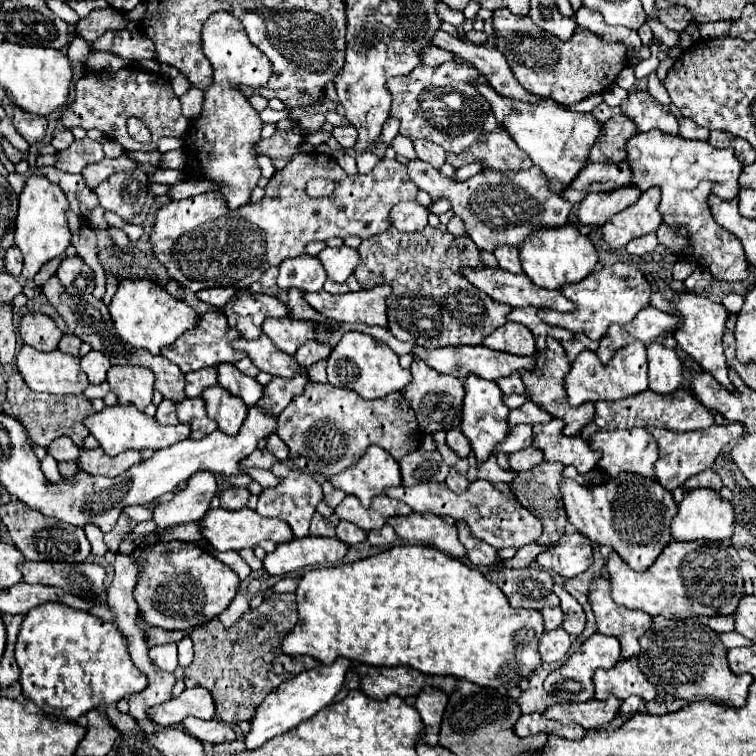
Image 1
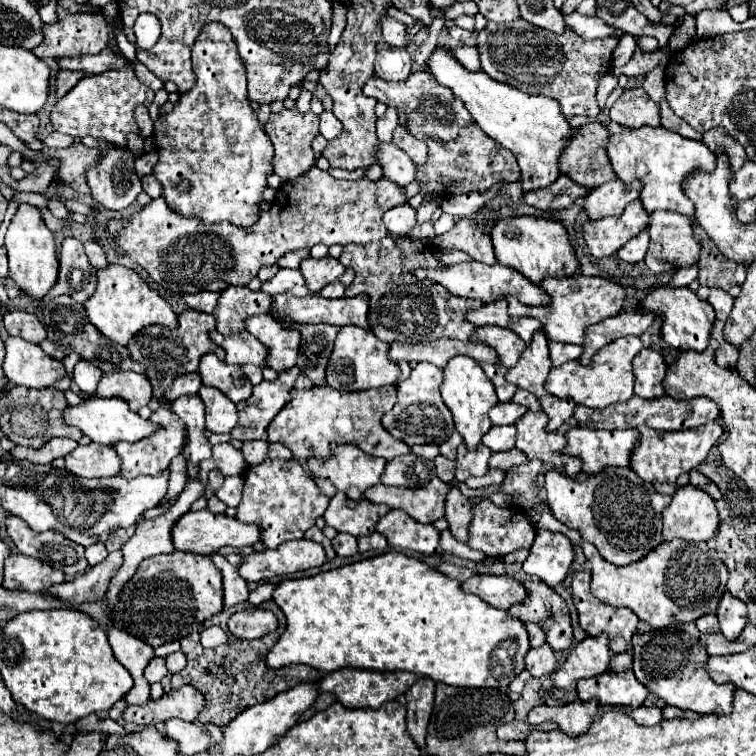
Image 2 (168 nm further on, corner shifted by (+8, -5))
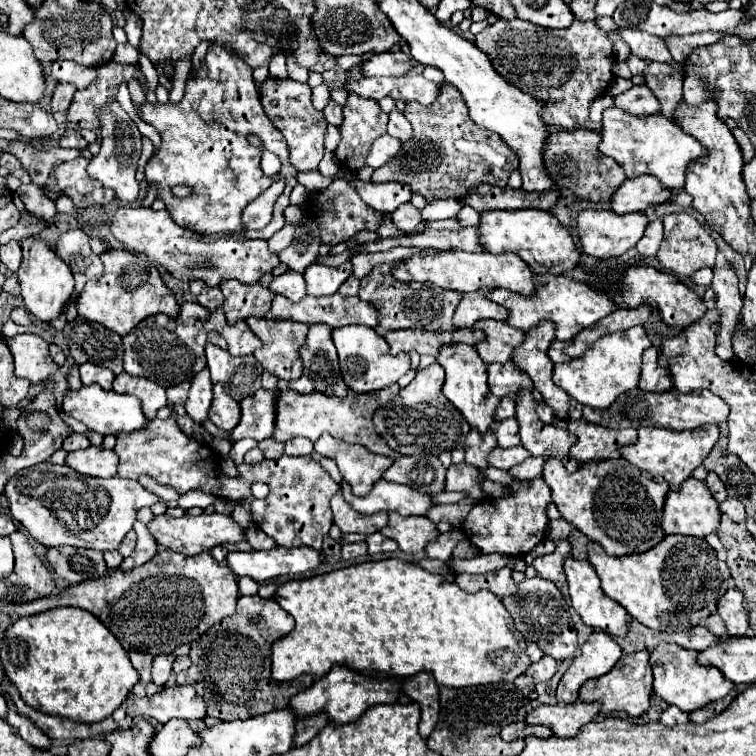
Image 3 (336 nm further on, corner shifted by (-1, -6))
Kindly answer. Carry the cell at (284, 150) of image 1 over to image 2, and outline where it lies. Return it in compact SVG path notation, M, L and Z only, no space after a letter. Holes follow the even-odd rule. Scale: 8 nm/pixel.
M281 108L279 112L271 112L269 122L265 124L265 132L269 134L273 146L275 146L275 158L273 168L275 174L279 174L285 180L295 180L307 172L307 168L315 166L315 154L311 148L313 138L319 134L319 116L313 112L301 114L297 108Z

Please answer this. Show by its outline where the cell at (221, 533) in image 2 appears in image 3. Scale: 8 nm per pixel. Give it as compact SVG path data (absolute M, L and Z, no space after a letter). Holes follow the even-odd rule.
M212 513L212 515L198 515L198 517L192 517L192 515L182 515L178 519L174 517L168 517L168 515L156 515L150 523L148 523L148 529L150 533L154 535L154 539L176 551L176 553L182 553L182 555L188 555L188 557L194 557L194 555L200 555L200 553L210 553L212 547L216 545L224 545L224 543L238 543L242 539L246 539L244 535L244 529L228 515L220 515L220 513Z

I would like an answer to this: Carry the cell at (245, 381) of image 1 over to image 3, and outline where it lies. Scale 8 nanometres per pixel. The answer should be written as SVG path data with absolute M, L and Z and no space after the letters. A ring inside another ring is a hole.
M208 343L206 359L212 383L222 383L224 391L232 399L242 401L244 397L256 393L262 387L260 385L262 365L256 361L254 355L232 357L228 351Z

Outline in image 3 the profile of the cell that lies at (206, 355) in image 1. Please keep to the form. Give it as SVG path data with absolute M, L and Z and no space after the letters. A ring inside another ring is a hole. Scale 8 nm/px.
M184 303L180 307L178 317L170 319L166 315L152 315L144 319L136 329L132 329L126 337L122 337L126 353L124 353L124 371L136 377L148 377L162 387L172 387L182 381L190 381L196 373L206 367L204 347L208 333L204 323L208 321L210 311L196 303Z

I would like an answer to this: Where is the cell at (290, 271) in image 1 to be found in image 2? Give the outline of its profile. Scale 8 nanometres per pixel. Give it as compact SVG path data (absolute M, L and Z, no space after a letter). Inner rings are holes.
M279 270L271 280L263 282L261 290L271 296L283 294L283 292L291 292L293 296L307 296L309 294L303 274L299 270Z

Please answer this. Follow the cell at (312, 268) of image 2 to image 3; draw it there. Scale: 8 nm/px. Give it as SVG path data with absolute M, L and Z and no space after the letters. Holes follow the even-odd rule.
M350 261L340 267L328 267L322 263L312 263L304 271L306 279L306 291L308 295L332 295L338 291L338 287L352 275Z

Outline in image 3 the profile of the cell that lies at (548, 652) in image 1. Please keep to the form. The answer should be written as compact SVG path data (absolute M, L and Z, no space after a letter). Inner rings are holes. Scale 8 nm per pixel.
M544 655L540 661L536 661L536 663L530 665L530 669L526 671L526 675L530 675L534 679L534 683L542 683L542 681L548 681L556 673L556 669L558 669L556 659Z

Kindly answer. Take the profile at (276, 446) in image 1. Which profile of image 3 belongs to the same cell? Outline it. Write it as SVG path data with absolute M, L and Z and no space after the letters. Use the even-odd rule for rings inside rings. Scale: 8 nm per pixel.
M296 437L292 441L286 441L284 445L284 453L286 455L292 455L292 457L300 457L300 455L310 455L314 451L312 443L304 437Z

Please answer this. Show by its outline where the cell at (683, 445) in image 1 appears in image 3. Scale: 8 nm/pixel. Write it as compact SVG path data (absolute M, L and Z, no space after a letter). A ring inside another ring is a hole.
M704 425L698 429L690 429L690 431L644 427L638 433L638 441L634 445L624 447L620 453L626 461L630 461L634 467L650 473L652 477L658 477L658 475L664 477L670 483L670 491L676 491L692 475L692 471L702 465L702 461L708 457L708 453L716 445L718 437L720 437L718 425Z

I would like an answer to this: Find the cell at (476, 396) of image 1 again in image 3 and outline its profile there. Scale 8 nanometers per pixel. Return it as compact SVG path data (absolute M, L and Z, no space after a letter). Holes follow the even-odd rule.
M448 345L446 349L442 349L442 353L438 353L436 361L446 371L446 381L442 389L444 397L464 415L472 429L478 429L478 433L486 433L494 423L494 411L500 401L496 395L490 393L488 387L488 365L480 361L480 355L470 345Z

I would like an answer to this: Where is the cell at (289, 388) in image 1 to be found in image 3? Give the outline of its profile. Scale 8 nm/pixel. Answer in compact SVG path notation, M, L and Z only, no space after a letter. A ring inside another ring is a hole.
M258 389L254 395L242 399L240 409L242 409L242 419L236 425L236 429L230 431L232 439L268 439L274 433L274 425L276 425L276 407L278 407L278 397L280 391L278 389Z

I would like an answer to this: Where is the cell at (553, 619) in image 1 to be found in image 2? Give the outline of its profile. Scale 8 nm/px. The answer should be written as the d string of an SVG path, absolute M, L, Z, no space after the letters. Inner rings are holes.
M529 622L529 624L525 624L525 628L529 632L529 644L531 644L531 648L537 648L537 646L541 646L545 642L545 632L537 624Z

